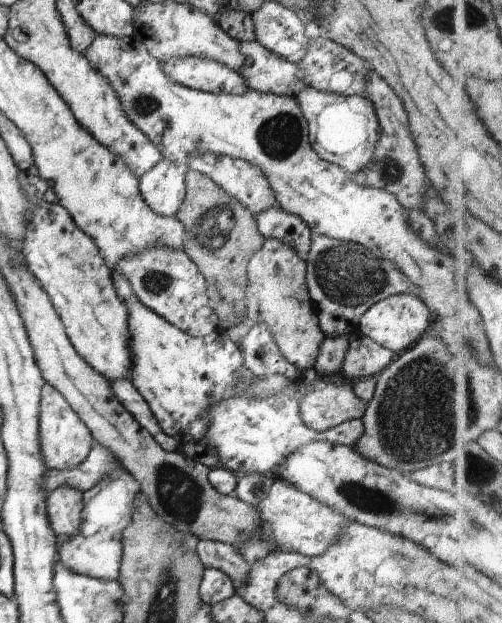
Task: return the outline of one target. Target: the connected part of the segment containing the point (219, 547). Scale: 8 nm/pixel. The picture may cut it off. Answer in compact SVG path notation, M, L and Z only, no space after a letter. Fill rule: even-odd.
M199 540L196 552L205 569L215 568L226 573L232 579L235 589L250 578L251 565L231 544L215 540Z

